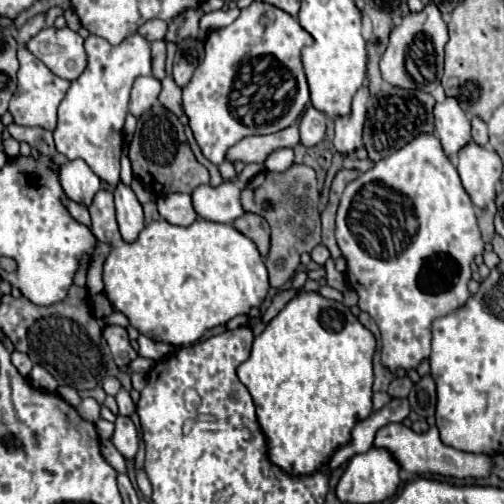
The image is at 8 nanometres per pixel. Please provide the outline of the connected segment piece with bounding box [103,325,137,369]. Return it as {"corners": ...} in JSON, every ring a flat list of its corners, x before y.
{"corners":[[107,327,103,337,107,339,107,345,111,349,111,355,113,355,113,361,119,369,127,367,129,361,137,359,137,351,129,345,129,337,127,337,127,331,125,327]]}

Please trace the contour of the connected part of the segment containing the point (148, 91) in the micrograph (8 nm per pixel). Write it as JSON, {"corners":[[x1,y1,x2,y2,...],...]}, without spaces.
{"corners":[[153,75,135,79,133,91,131,91,131,101,129,101,131,115,141,117,145,111,149,111,151,105,157,101,159,93,161,93,161,81,155,79]]}

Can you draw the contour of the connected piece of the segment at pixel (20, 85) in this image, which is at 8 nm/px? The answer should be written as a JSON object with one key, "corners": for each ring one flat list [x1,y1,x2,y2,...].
{"corners":[[21,47,21,51,17,53,19,57,19,73,17,73,17,89,13,93,13,99,9,103,9,111,15,119,17,125,25,125,25,127,43,127,53,131,57,125,57,107,59,103,65,99,65,93,69,89,69,81,57,77,55,73,51,73,47,69,47,65,43,61,39,61,29,49]]}

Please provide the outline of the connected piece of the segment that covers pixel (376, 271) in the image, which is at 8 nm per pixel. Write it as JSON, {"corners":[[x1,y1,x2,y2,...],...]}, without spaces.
{"corners":[[421,133,351,181,341,195,335,235,349,265,347,279,359,295,359,309,367,311,379,325,383,339,381,361,391,371,397,367,415,369,431,354,433,319,455,311,469,299,467,281,471,279,471,263,475,255,483,253,475,207,441,141,433,133]]}

